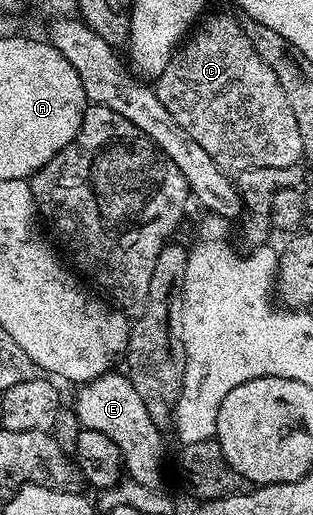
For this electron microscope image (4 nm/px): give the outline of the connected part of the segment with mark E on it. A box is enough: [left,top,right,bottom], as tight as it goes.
[72,372,166,490]

